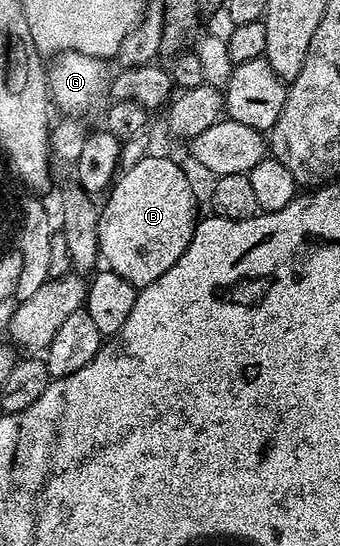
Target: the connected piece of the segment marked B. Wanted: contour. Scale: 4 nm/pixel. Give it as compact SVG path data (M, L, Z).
M148 155L116 176L105 200L107 202L102 202L99 215L99 256L102 264L121 275L121 279L129 279L136 290L141 290L153 283L153 279L161 279L161 275L165 275L165 271L169 271L169 267L173 267L173 263L177 263L189 247L197 224L195 189L186 171L173 158Z

